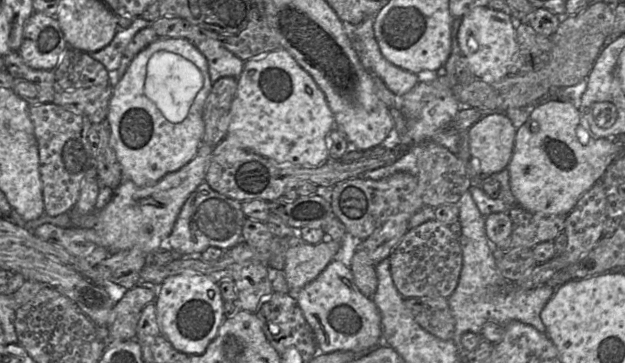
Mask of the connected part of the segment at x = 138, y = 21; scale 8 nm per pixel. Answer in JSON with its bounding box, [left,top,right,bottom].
[86,16,151,72]

